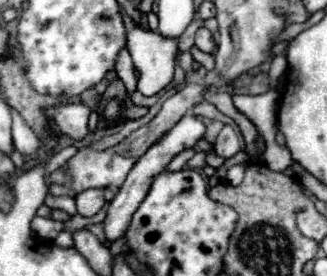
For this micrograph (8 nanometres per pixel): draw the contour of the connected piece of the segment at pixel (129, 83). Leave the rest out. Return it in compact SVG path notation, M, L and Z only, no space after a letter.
M122 50L118 60L116 60L116 72L122 78L124 86L128 92L136 90L136 74L134 74L134 66L132 66L132 58L128 54L128 50Z

